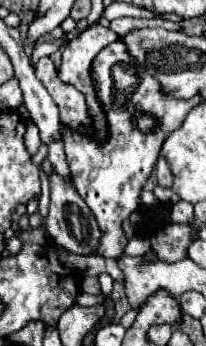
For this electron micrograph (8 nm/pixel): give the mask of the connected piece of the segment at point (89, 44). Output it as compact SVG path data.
M91 25L87 27L75 41L67 43L63 49L63 61L59 67L59 79L67 85L73 85L85 95L87 109L91 115L93 129L97 133L105 133L105 115L95 99L93 83L91 83L91 63L101 49L119 41L119 35L107 27Z

